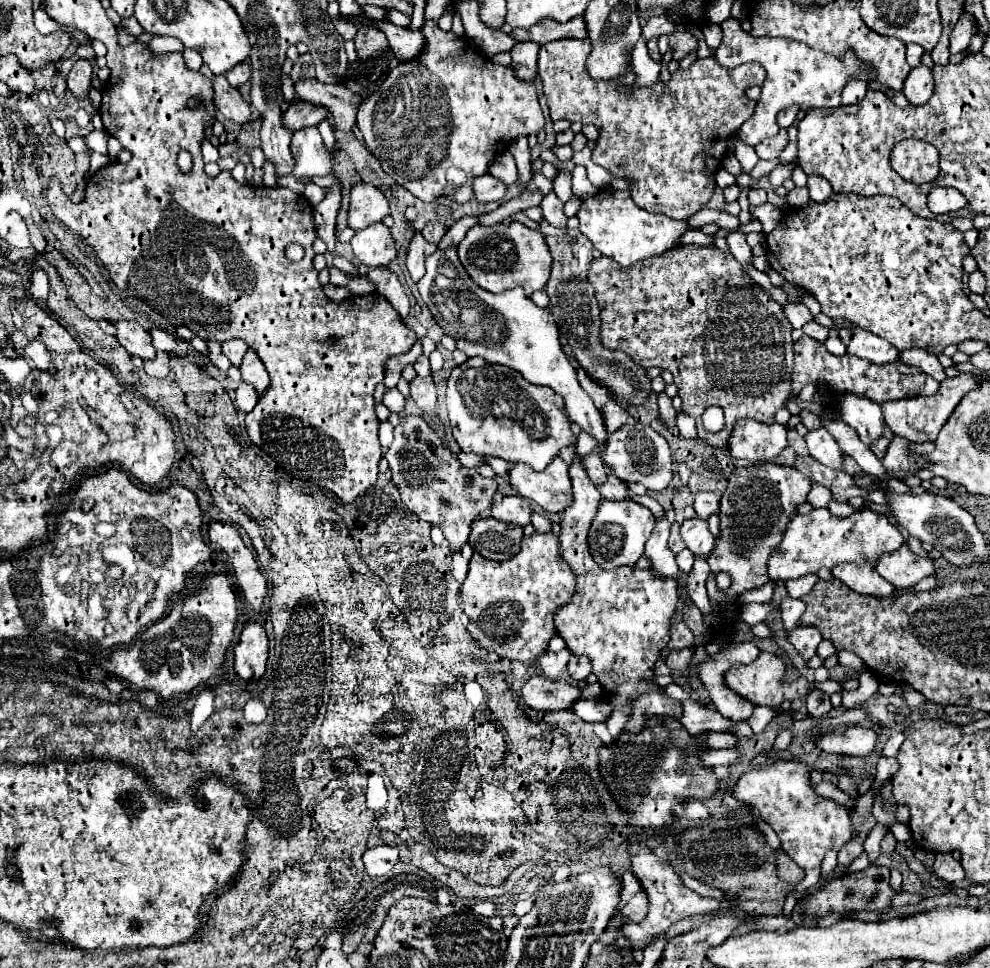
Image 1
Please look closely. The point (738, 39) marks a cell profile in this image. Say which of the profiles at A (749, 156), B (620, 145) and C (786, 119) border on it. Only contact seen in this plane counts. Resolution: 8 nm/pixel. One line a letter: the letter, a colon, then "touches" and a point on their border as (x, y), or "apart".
A: touches (746, 143)
B: touches (742, 64)
C: touches (784, 108)

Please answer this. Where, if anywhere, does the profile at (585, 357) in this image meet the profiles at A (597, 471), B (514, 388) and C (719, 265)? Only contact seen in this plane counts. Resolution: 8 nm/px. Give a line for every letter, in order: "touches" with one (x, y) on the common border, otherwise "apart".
A: apart
B: apart
C: touches (600, 322)

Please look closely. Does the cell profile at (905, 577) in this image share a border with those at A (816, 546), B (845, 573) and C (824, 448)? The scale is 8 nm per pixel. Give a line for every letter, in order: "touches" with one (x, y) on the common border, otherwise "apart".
A: touches (890, 552)
B: touches (885, 579)
C: apart

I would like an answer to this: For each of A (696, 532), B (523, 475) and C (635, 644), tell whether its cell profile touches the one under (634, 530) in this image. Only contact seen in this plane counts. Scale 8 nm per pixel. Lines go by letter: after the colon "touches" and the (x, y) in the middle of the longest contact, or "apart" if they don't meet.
A: apart
B: apart
C: touches (589, 549)

